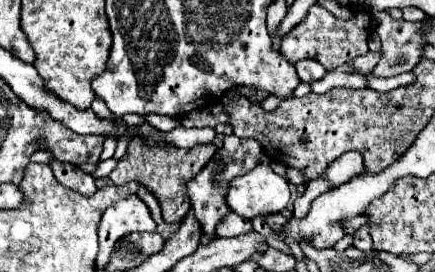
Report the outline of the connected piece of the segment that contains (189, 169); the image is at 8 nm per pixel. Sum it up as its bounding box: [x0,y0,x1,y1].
[108,137,216,223]

